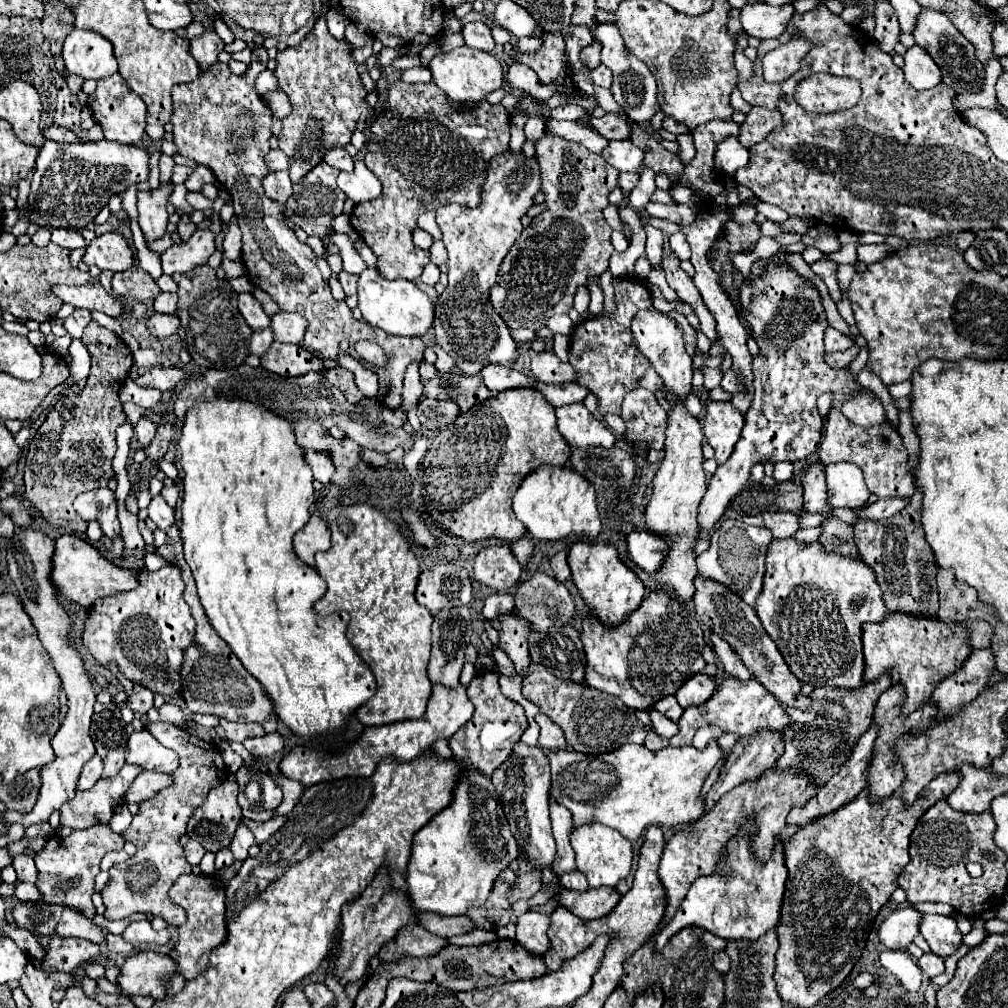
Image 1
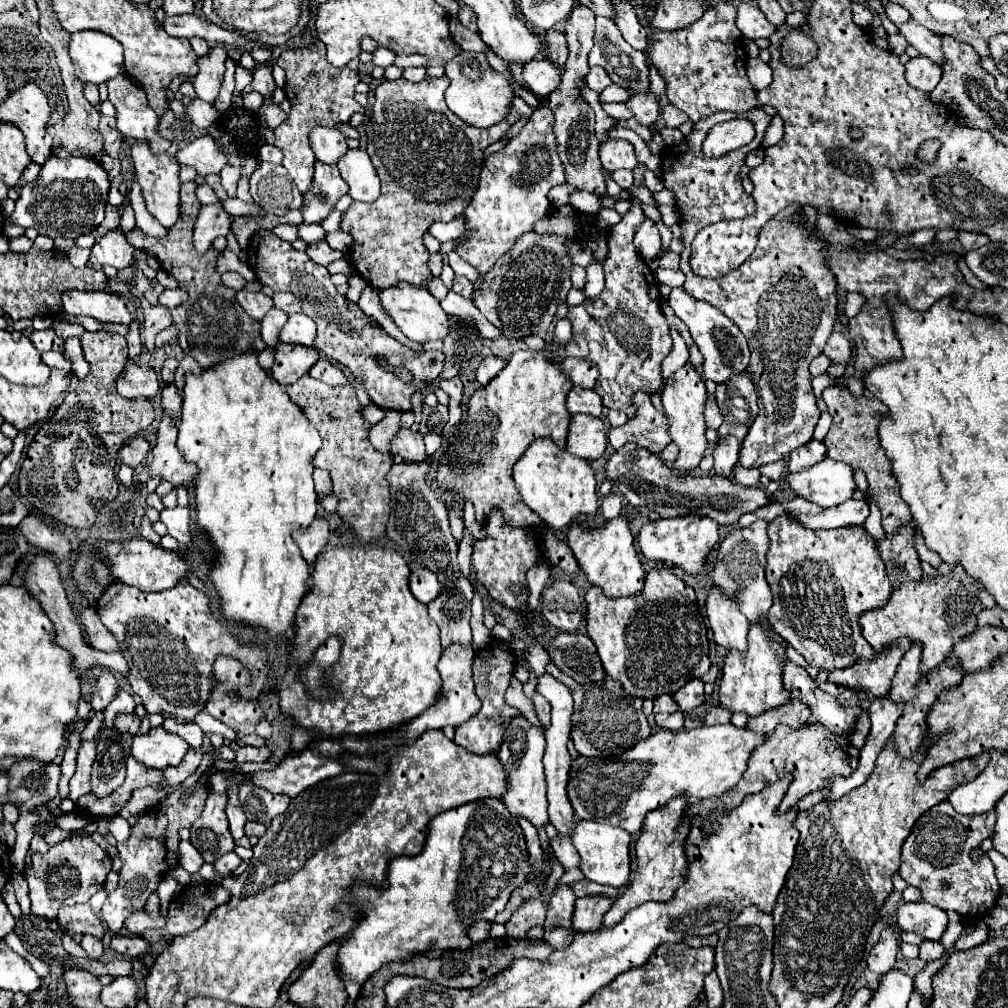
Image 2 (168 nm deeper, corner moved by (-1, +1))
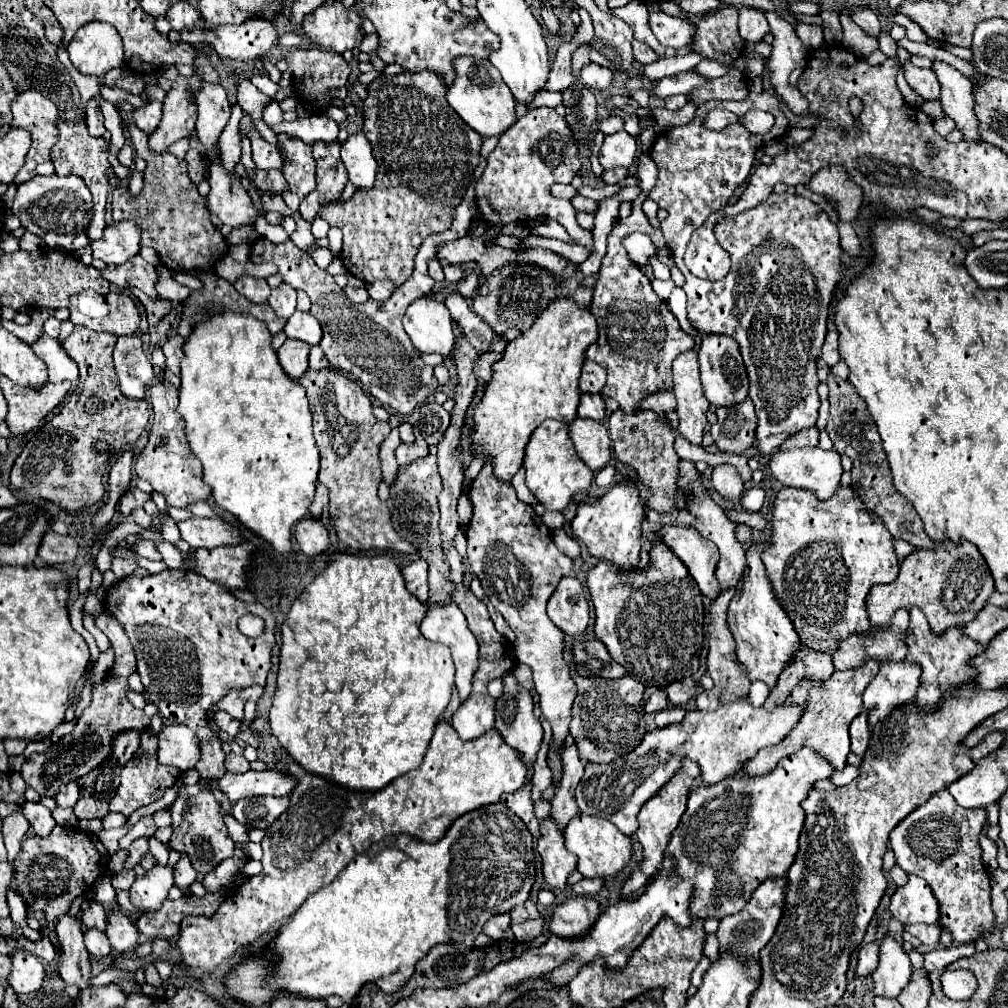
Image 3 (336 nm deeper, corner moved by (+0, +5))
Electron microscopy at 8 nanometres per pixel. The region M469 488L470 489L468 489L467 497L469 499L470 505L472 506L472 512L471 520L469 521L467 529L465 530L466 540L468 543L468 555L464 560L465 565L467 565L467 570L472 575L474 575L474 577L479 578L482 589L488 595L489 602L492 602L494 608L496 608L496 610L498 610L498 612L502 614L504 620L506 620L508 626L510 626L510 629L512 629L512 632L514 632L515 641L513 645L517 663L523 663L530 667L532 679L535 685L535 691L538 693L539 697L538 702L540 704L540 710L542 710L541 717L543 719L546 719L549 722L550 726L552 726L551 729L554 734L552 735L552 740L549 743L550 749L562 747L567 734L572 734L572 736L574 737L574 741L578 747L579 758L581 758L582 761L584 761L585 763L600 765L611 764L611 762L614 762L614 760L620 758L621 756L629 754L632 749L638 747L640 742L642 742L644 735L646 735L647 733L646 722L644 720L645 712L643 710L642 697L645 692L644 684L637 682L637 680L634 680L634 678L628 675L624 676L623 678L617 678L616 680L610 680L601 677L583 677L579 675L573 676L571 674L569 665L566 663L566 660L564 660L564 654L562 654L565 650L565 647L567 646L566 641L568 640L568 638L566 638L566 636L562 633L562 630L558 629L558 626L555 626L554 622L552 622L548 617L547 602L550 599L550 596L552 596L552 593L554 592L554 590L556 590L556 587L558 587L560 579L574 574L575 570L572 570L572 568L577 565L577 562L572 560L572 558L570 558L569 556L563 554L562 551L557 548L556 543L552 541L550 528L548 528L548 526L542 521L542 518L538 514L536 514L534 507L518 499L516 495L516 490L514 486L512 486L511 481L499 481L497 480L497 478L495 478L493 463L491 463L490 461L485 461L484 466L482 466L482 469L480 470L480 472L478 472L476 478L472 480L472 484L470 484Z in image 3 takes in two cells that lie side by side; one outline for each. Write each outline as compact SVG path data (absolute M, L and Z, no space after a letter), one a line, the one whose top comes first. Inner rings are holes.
M485 461L469 488L467 497L472 512L465 530L468 543L465 565L474 577L479 578L489 602L514 632L517 663L530 667L542 710L541 717L552 726L554 734L549 747L562 747L569 734L577 686L562 654L568 638L548 617L547 602L560 579L574 574L572 568L577 562L557 548L550 528L536 514L534 507L518 499L511 481L495 478L493 463Z
M579 675L573 679L577 695L571 711L569 734L574 737L579 758L585 763L611 764L637 748L647 733L642 697L644 684L628 675L616 680Z

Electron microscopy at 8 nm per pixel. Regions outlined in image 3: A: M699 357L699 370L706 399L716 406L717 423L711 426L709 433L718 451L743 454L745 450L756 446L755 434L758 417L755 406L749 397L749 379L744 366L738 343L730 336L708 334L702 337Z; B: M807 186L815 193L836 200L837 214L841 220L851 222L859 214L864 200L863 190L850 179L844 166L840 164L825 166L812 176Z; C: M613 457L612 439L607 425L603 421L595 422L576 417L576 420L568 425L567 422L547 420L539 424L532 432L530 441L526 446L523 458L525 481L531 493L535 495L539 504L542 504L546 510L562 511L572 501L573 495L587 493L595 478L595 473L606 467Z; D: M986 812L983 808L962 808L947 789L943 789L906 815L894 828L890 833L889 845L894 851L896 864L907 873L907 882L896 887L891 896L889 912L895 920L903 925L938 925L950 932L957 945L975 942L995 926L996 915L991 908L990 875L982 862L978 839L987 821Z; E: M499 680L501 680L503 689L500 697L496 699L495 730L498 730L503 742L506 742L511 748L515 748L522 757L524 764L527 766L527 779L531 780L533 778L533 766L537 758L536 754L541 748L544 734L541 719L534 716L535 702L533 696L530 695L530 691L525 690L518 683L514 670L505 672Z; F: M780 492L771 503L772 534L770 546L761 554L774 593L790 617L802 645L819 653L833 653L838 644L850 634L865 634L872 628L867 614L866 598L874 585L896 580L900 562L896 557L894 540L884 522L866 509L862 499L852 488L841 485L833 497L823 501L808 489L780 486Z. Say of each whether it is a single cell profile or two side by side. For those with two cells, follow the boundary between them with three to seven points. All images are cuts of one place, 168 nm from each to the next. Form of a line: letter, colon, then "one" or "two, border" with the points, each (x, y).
A: two, border (748, 397), (732, 406), (717, 408)
B: one
C: two, border (569, 425), (569, 437), (577, 455), (595, 472)
D: two, border (907, 874), (914, 873), (927, 883), (937, 902), (937, 924)
E: one
F: one

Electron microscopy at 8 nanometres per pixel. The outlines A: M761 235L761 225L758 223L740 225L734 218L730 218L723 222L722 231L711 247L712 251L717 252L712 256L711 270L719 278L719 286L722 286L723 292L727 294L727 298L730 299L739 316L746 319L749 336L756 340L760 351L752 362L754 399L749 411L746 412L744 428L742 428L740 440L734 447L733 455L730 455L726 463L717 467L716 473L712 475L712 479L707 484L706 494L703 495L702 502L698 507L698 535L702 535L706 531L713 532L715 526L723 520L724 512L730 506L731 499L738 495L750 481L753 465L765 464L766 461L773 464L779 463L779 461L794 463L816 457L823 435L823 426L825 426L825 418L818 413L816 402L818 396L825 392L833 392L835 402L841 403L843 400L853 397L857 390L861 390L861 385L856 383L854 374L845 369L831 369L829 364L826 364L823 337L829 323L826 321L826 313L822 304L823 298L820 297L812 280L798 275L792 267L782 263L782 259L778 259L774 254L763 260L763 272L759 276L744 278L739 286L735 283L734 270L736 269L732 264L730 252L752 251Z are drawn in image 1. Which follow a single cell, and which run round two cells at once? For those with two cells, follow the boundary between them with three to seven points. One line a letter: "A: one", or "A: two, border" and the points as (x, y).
A: one

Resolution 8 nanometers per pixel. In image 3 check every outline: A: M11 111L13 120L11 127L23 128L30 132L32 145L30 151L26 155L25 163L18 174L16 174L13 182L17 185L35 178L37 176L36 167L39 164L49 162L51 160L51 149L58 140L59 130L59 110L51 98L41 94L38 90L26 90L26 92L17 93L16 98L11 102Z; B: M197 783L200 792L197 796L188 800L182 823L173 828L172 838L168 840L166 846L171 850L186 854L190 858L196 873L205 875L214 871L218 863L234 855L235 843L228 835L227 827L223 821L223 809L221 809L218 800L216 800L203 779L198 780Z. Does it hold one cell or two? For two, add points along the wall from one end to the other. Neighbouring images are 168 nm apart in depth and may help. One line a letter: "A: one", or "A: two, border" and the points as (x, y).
A: one
B: one

